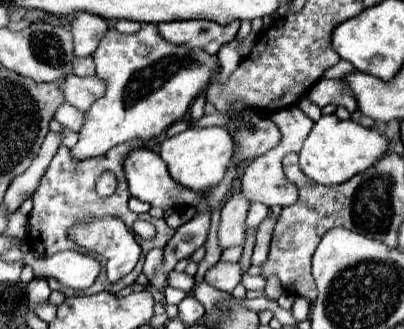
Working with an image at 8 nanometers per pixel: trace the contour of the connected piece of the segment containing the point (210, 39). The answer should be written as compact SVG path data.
M167 22L159 24L161 36L173 44L189 44L203 48L209 54L217 54L219 48L235 38L239 30L239 22L231 22L229 26L217 26L215 22Z

